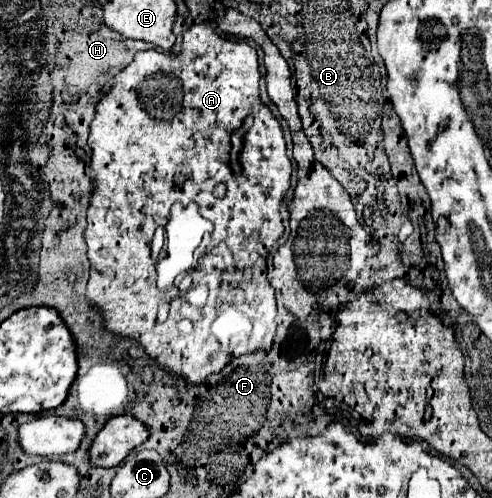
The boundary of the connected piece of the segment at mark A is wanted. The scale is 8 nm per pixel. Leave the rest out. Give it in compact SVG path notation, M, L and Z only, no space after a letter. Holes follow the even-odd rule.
M207 21L195 23L183 31L179 53L157 53L151 49L139 51L135 59L115 75L115 85L99 99L91 121L89 167L93 175L93 189L89 195L85 229L91 275L85 297L99 309L103 327L109 329L109 333L137 341L159 369L183 377L187 385L201 385L209 375L219 373L235 357L269 351L275 339L277 305L274 289L267 281L267 255L285 233L281 209L283 197L291 187L291 161L285 151L279 121L259 99L259 77L257 51L249 43L223 39L209 27ZM149 109L155 109L157 117L153 117ZM247 115L255 118L243 139L243 149L239 153L241 173L237 175L231 171L231 133L241 127ZM177 175L179 187L173 183ZM219 183L227 187L227 193L221 199L213 195L213 189ZM175 201L181 201L183 205L189 201L197 203L201 215L215 225L213 237L207 238L205 244L201 242L194 253L196 261L204 254L214 254L209 255L211 263L203 265L203 275L194 275L195 272L191 271L190 288L207 286L209 297L203 313L189 303L173 301L175 305L171 307L169 319L159 323L157 309L161 291L155 285L155 265L149 251L155 229L159 225L167 225L169 211Z

